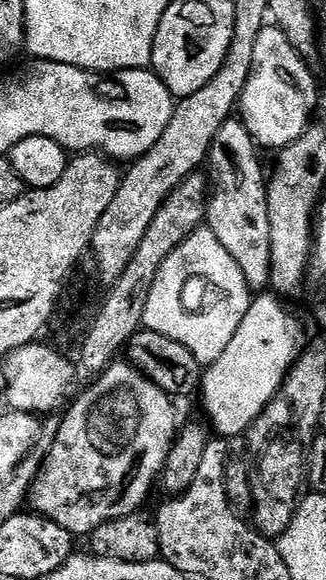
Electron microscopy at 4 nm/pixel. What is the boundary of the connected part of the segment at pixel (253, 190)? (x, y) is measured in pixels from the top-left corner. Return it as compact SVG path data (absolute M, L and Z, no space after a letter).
M230 119L219 127L219 135L215 135L207 158L211 188L209 206L205 209L205 225L213 232L215 239L231 251L250 290L265 291L270 288L271 219L267 207L267 173L261 170L257 153L258 146L253 144L247 127L240 119Z

